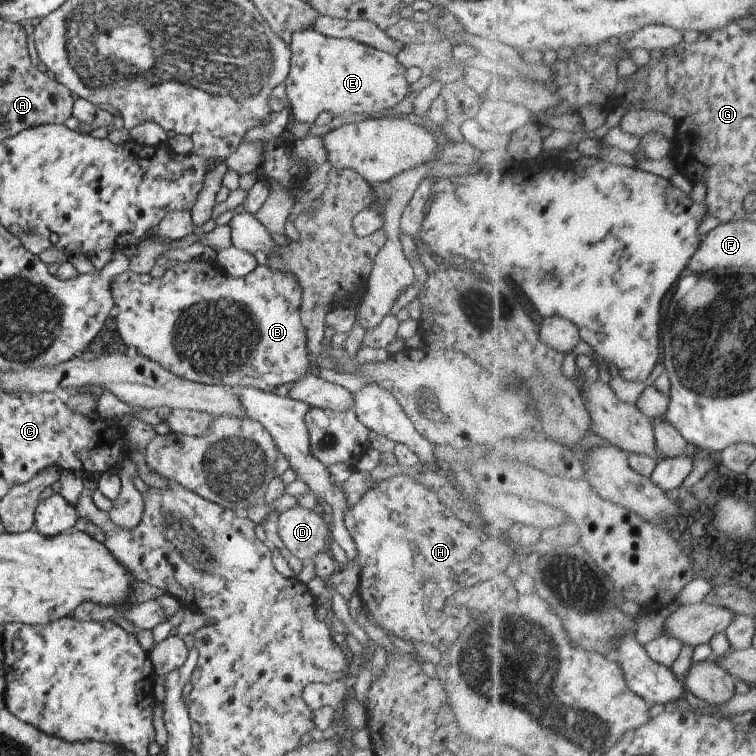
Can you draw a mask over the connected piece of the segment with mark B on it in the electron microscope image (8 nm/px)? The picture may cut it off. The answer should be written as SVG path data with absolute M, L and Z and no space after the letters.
M200 257L192 259L190 262L177 262L169 270L165 268L164 274L157 279L149 274L133 273L128 269L110 281L109 291L111 292L114 305L117 306L117 316L114 318L115 326L117 327L115 330L119 333L123 343L126 346L133 346L139 355L151 359L152 362L158 363L164 370L187 381L203 385L228 387L230 387L230 384L250 385L261 391L273 392L276 387L287 385L288 383L291 384L298 379L302 379L309 372L307 339L299 318L301 290L293 274L289 274L289 272L271 271L265 265L257 265L245 277L231 277L225 275L214 261Z

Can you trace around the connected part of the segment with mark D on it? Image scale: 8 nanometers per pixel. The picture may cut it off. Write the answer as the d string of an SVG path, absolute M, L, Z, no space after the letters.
M293 506L279 512L276 532L283 548L302 562L313 560L317 552L328 552L329 529L319 509Z

